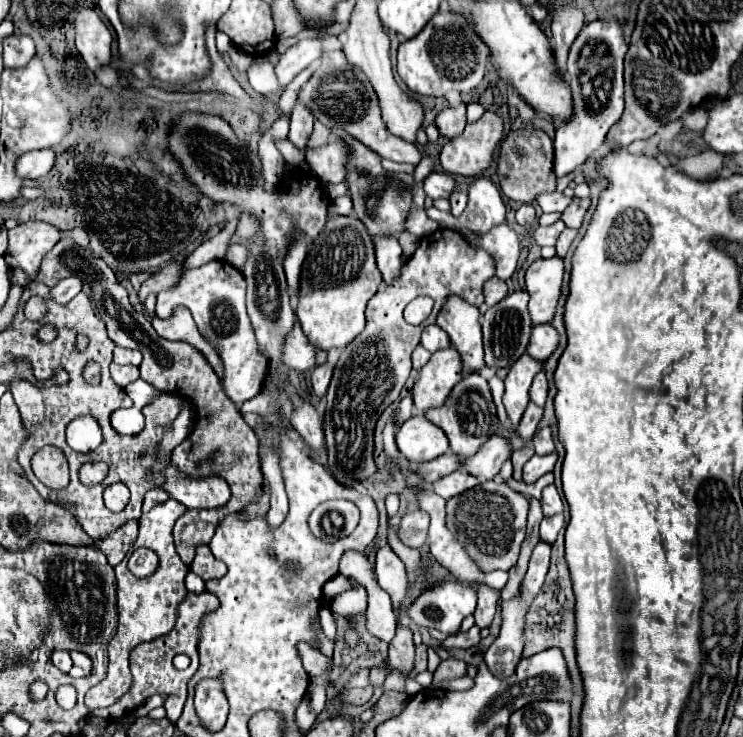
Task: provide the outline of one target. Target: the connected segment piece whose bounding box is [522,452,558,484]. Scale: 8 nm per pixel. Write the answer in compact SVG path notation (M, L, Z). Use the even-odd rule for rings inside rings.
M556 452L550 454L550 456L536 456L536 454L534 454L534 456L524 464L524 476L522 476L522 480L524 480L526 484L536 482L540 476L544 476L544 474L548 474L548 472L554 470L556 460L558 460L558 454L556 454Z

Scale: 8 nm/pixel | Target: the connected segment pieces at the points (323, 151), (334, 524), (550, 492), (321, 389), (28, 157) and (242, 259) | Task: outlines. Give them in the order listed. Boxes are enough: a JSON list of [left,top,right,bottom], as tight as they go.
[[306,140,348,184],[308,500,360,542],[542,486,564,516],[312,362,334,398],[16,148,56,178],[225,243,248,269]]

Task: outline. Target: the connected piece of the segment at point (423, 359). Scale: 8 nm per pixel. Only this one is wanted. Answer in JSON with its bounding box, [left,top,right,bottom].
[412,346,430,370]

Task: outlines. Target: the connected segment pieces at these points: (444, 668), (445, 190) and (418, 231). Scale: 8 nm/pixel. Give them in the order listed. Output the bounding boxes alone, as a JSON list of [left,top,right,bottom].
[[431,658,468,689],[424,172,454,200],[404,206,438,236]]

